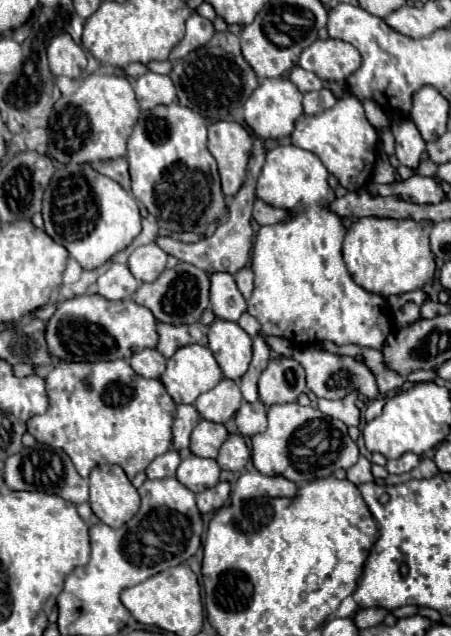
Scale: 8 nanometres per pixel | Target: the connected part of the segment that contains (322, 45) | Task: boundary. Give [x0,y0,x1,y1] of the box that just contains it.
[298,40,360,80]

